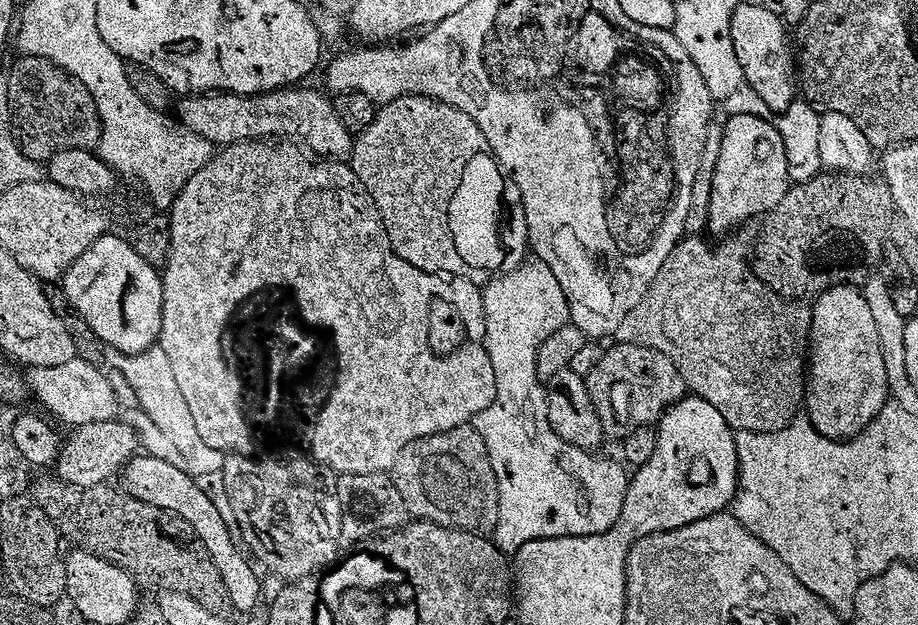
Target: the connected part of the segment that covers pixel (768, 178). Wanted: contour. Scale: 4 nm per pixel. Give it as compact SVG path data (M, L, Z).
M738 116L727 123L728 129L720 144L720 156L715 161L720 167L720 176L714 172L710 176L710 184L716 187L716 216L720 216L720 220L743 216L746 220L759 211L777 206L785 197L790 187L786 146L771 119Z

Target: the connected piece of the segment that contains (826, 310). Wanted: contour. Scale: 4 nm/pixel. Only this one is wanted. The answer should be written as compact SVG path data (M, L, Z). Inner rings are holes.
M835 286L822 294L813 310L813 330L810 345L810 363L807 365L807 388L803 407L806 419L822 434L831 440L847 441L856 438L868 423L875 421L885 403L888 402L886 365L878 342L878 331L874 324L870 306L863 294L852 286Z

